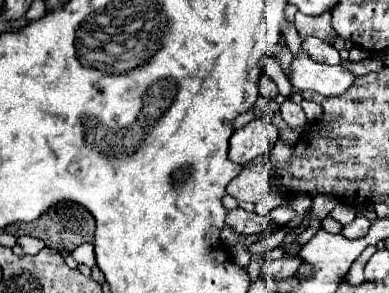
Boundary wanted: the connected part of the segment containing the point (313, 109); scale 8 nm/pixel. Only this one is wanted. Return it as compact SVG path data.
M304 100L304 102L302 102L302 108L304 108L304 112L306 112L308 122L318 122L318 120L322 120L322 116L324 116L322 106L316 104L316 102L308 102L308 100Z

